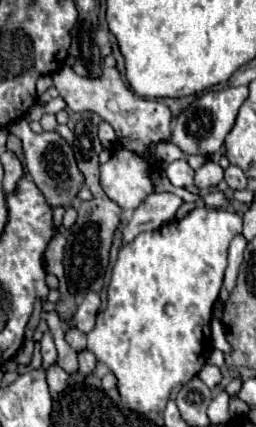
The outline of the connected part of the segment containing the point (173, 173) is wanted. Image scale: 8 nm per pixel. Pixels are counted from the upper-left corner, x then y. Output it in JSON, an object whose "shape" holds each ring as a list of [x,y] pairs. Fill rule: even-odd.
{"shape":[[[174,161],[166,167],[166,177],[174,187],[190,187],[194,181],[194,169],[186,161]]]}

